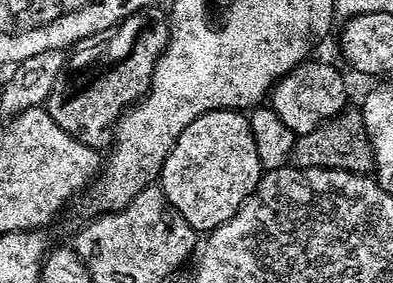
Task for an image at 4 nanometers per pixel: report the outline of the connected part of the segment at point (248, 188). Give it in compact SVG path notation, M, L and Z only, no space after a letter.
M208 111L203 113L203 117L195 117L195 121L191 121L191 125L183 129L183 133L179 133L179 141L175 141L167 161L161 167L159 186L170 207L182 215L194 231L208 233L223 225L245 204L260 183L262 174L259 153L255 153L255 137L251 137L248 118L239 111Z

